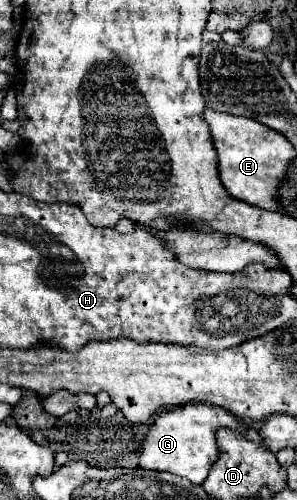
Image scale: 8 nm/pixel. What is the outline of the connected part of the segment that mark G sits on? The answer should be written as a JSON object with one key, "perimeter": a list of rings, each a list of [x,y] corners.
{"perimeter":[[[188,403],[154,415],[154,423],[150,423],[148,433],[142,441],[140,467],[154,471],[170,471],[174,475],[186,477],[192,483],[202,483],[210,467],[218,459],[218,447],[214,439],[218,427],[236,429],[238,433],[244,433],[248,439],[260,443],[260,435],[256,433],[256,429],[246,429],[246,425],[228,411],[220,407],[210,407],[206,403]]]}

